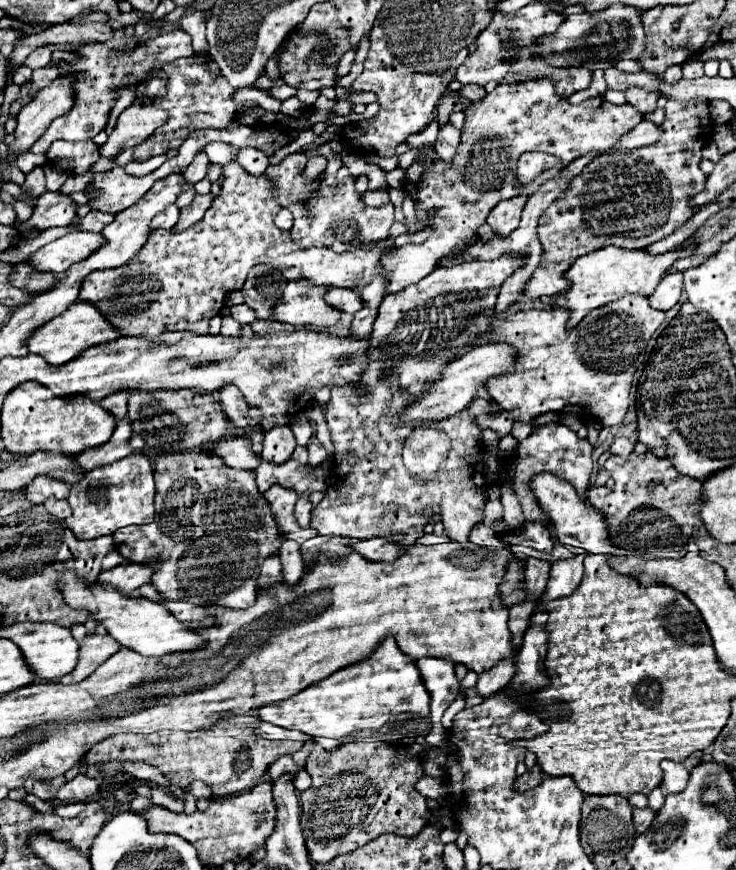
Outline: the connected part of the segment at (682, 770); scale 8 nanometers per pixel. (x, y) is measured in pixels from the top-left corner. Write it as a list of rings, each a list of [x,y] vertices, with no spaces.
[[[696,752],[692,754],[690,758],[686,758],[684,762],[672,762],[672,760],[662,760],[662,770],[664,770],[664,780],[660,784],[664,796],[668,794],[676,794],[676,792],[682,792],[688,784],[688,776],[692,772],[692,768],[698,766],[702,758],[702,752]]]

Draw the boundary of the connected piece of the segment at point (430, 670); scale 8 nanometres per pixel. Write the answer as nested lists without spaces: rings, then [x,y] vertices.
[[[418,658],[418,670],[430,692],[430,718],[432,730],[426,736],[426,742],[433,747],[441,747],[448,739],[448,732],[441,723],[444,710],[456,700],[460,692],[460,682],[454,672],[454,664],[446,662],[446,658]]]

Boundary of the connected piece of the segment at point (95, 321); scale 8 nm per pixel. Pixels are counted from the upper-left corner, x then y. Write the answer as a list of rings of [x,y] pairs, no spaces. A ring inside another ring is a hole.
[[[74,302],[74,306],[70,306],[70,310],[66,310],[58,318],[52,318],[50,322],[46,322],[38,330],[34,330],[34,334],[26,340],[26,344],[28,344],[30,352],[40,354],[48,364],[60,366],[60,364],[70,362],[72,358],[80,356],[80,352],[84,352],[84,350],[98,346],[98,344],[114,342],[120,336],[122,336],[122,332],[114,330],[114,326],[110,326],[110,322],[106,322],[106,318],[102,318],[102,314],[98,314],[96,306],[90,306],[90,302]]]

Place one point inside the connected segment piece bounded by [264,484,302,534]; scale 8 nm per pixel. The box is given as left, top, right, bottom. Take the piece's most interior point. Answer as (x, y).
(282, 500)

